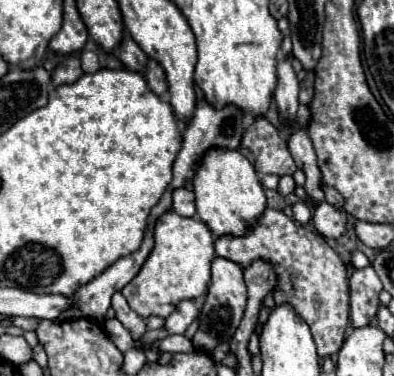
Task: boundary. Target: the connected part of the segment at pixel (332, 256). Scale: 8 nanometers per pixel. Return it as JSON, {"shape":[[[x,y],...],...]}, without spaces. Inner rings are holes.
{"shape":[[[265,209],[259,225],[251,229],[247,237],[221,237],[215,241],[215,253],[225,257],[243,269],[253,261],[263,259],[273,265],[277,273],[277,305],[291,305],[301,319],[309,325],[319,357],[331,357],[337,353],[345,341],[345,331],[349,327],[349,287],[347,273],[341,257],[327,245],[327,241],[295,223],[277,209]]]}

